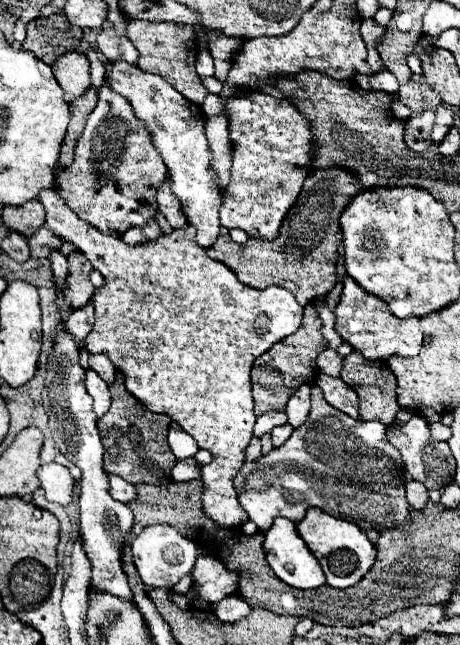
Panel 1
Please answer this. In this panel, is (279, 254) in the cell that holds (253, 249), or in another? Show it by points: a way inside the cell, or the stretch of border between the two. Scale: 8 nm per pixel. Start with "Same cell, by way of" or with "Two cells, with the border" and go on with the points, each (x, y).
Same cell, by way of (265, 254)

